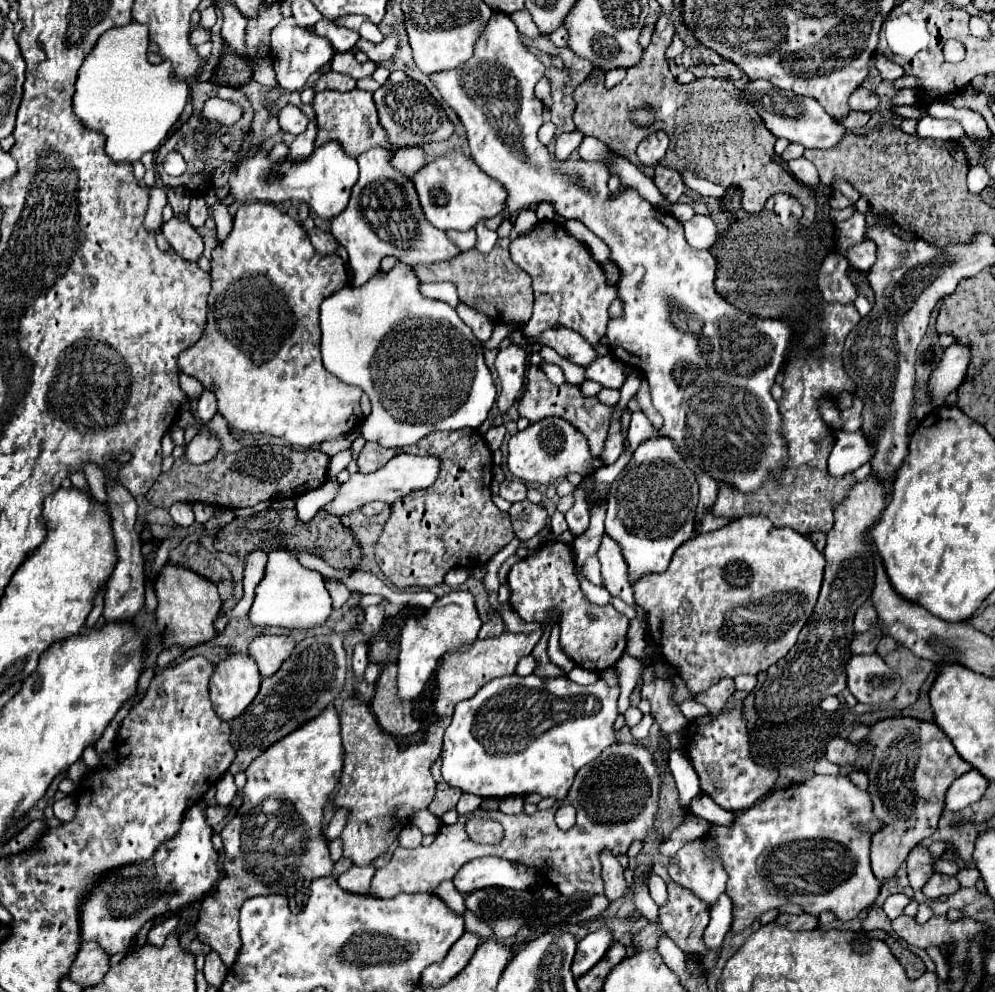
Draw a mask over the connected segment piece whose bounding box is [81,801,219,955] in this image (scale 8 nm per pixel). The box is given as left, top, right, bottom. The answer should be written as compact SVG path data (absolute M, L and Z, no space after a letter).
M195 803L187 809L181 831L175 839L165 841L157 851L155 857L147 863L129 865L119 869L113 875L103 879L91 897L83 903L81 913L81 939L97 941L109 955L117 955L131 945L131 939L137 931L149 921L163 921L169 915L177 913L183 905L189 905L201 899L211 885L217 881L217 851L213 849L211 837L213 827L207 823L207 803Z

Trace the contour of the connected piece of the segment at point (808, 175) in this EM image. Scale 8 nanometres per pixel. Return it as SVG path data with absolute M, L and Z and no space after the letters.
M799 157L799 159L795 159L795 161L789 161L787 167L789 167L789 171L795 175L795 179L799 179L801 183L811 185L811 187L819 185L817 169L815 169L815 165L813 165L811 161L807 161L805 157Z

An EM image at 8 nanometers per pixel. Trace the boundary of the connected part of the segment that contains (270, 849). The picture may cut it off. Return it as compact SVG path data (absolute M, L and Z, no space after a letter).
M335 705L325 709L309 722L297 730L283 737L273 744L271 749L266 749L247 767L247 783L243 787L243 803L237 815L225 825L221 831L223 845L225 845L225 861L223 861L223 877L215 887L215 893L207 895L201 905L197 931L199 939L211 945L213 951L219 953L227 967L233 965L239 949L239 909L241 903L255 895L269 895L269 893L285 893L289 887L293 891L295 881L305 877L313 881L315 877L327 877L333 871L333 863L329 859L327 841L321 837L323 831L323 807L327 805L333 789L339 783L343 767L343 745L339 737L339 715Z

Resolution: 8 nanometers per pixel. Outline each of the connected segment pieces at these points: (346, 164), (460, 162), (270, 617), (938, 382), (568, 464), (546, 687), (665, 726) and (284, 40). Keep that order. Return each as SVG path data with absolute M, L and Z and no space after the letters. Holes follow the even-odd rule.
M329 141L321 149L315 149L315 153L305 161L283 161L275 163L269 159L269 153L263 149L253 151L253 155L245 157L229 177L231 185L231 197L233 201L245 203L245 201L265 201L265 203L283 203L283 201L305 201L313 213L317 213L321 219L333 219L337 217L349 203L349 195L353 185L359 177L359 165L357 159L349 157L341 145L335 145L335 141Z
M449 151L443 157L429 161L423 169L419 169L413 181L427 219L443 231L469 231L481 219L489 219L501 213L507 201L507 191L503 189L503 185L487 177L487 173L483 173L483 169L475 165L473 157L463 155L461 151Z
M287 547L273 549L265 565L265 575L255 589L255 601L249 611L249 619L255 625L271 625L283 629L309 629L325 623L329 613L331 613L331 597L325 589L323 575L319 571L305 569ZM303 595L311 595L311 597L303 601Z
M951 345L943 353L941 363L931 375L931 395L933 395L933 405L943 405L945 397L961 385L965 379L967 367L971 359L971 347L969 345Z
M545 417L543 421L531 423L527 429L511 437L507 465L517 479L549 485L553 481L565 479L565 475L569 473L579 473L587 477L603 463L589 453L587 439L569 421L563 421L559 417Z
M507 675L507 677L499 677L489 681L487 685L483 685L471 699L459 701L455 705L455 713L453 713L453 721L451 725L445 729L445 737L443 737L443 747L441 747L441 773L443 779L451 785L461 789L463 793L473 793L479 797L509 797L509 795L529 795L529 793L539 793L541 797L555 797L555 799L563 799L571 787L571 781L575 777L575 773L587 765L589 761L593 761L607 745L613 745L615 741L615 731L613 731L613 723L617 719L617 699L619 699L619 687L609 687L603 677L599 675L597 683L593 685L577 685L573 681L569 681L567 677L537 677L537 675L527 675L527 677L519 677L519 675Z
M663 679L645 681L641 687L641 697L649 699L653 719L665 733L677 733L681 731L681 723L685 723L681 721L679 705L671 701L671 691L673 691L671 683Z
M293 17L283 19L275 29L271 31L271 49L273 49L273 67L277 73L277 81L283 89L301 91L307 83L307 79L317 73L325 63L333 59L335 49L331 49L331 43L325 37L315 35L307 27L299 27Z

